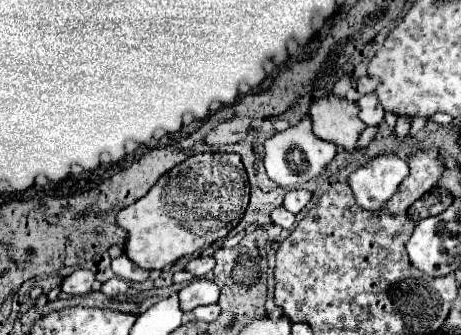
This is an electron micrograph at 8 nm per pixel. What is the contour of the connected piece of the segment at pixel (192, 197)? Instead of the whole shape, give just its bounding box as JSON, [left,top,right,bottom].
[117,153,249,271]

